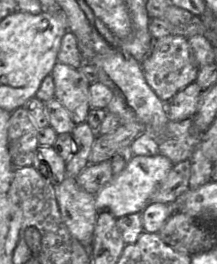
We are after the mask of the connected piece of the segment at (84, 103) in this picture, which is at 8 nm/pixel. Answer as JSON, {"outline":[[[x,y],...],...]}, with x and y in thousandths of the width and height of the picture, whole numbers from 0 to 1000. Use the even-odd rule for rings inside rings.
{"outline":[[[258,235],[235,284],[253,318],[253,371],[304,409],[355,473],[396,462],[419,413],[415,318],[359,261]]]}

